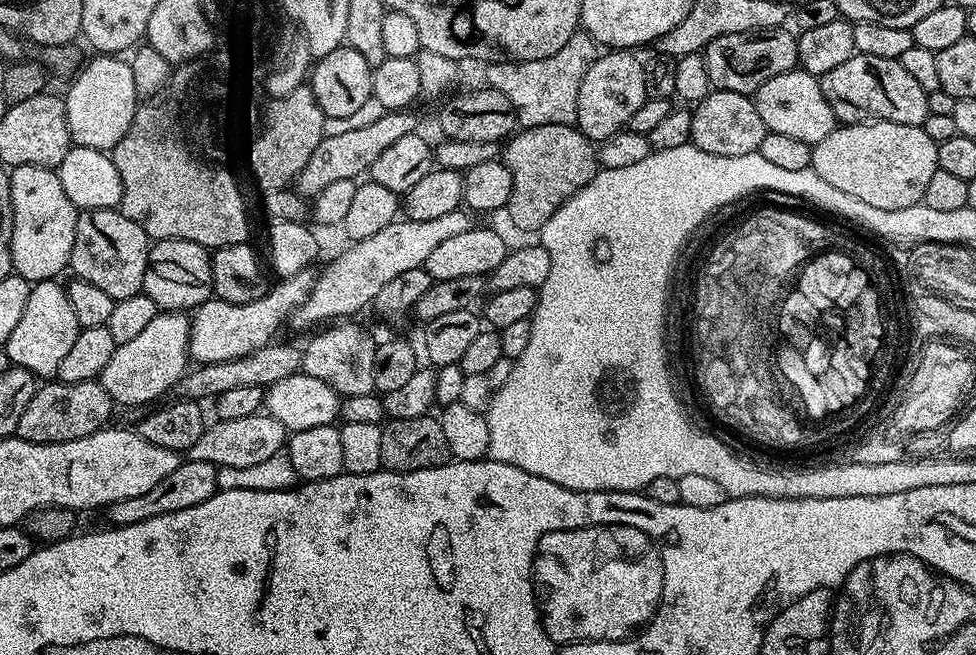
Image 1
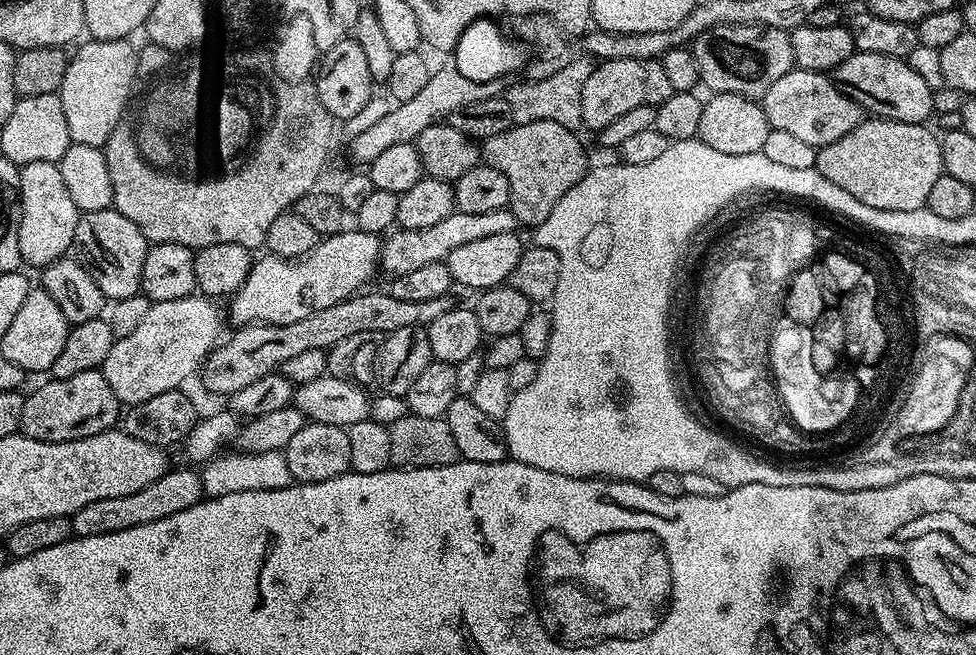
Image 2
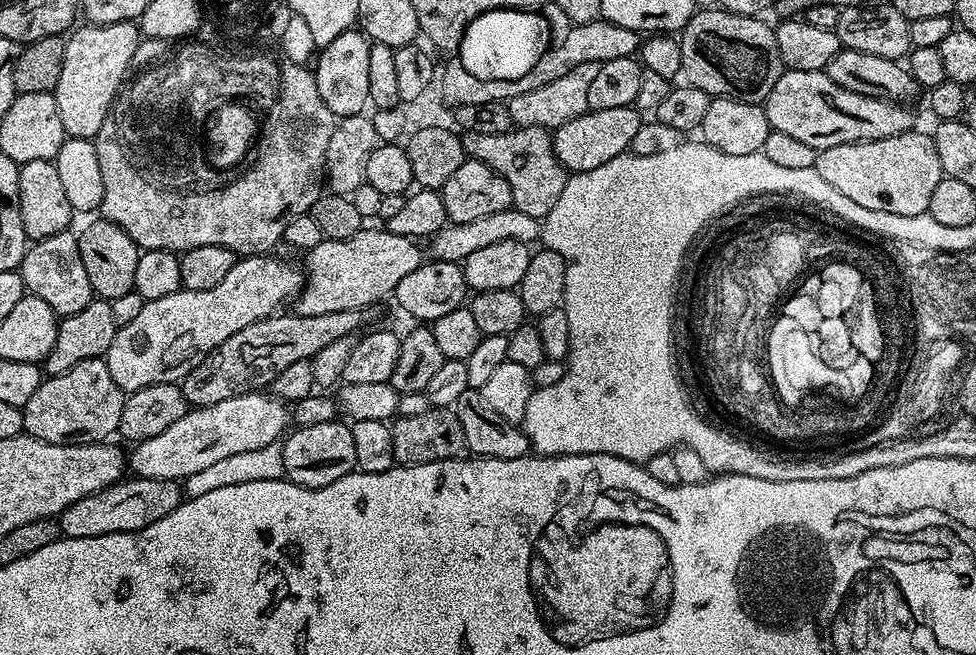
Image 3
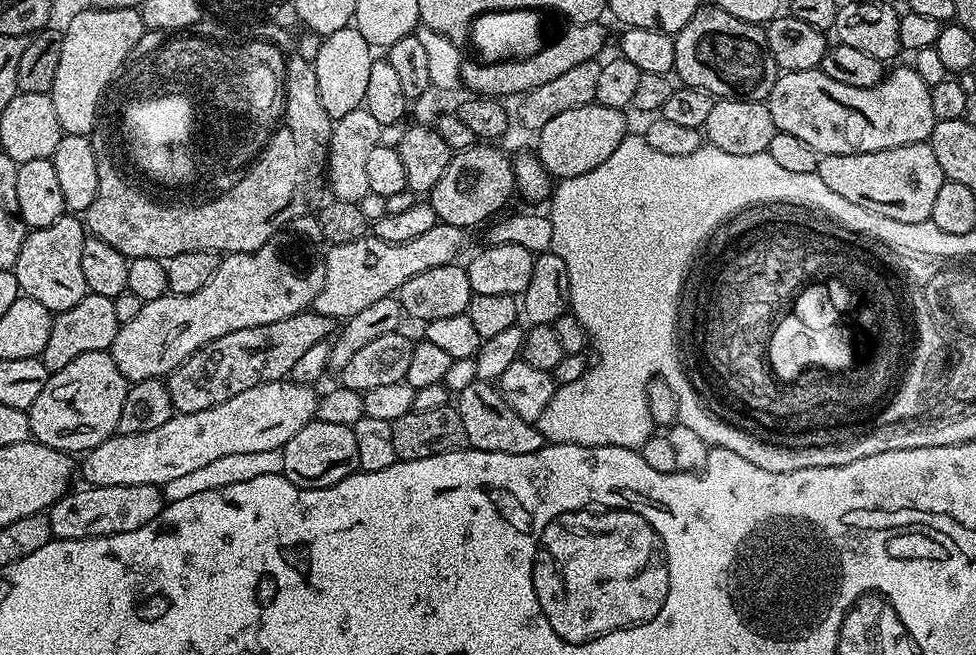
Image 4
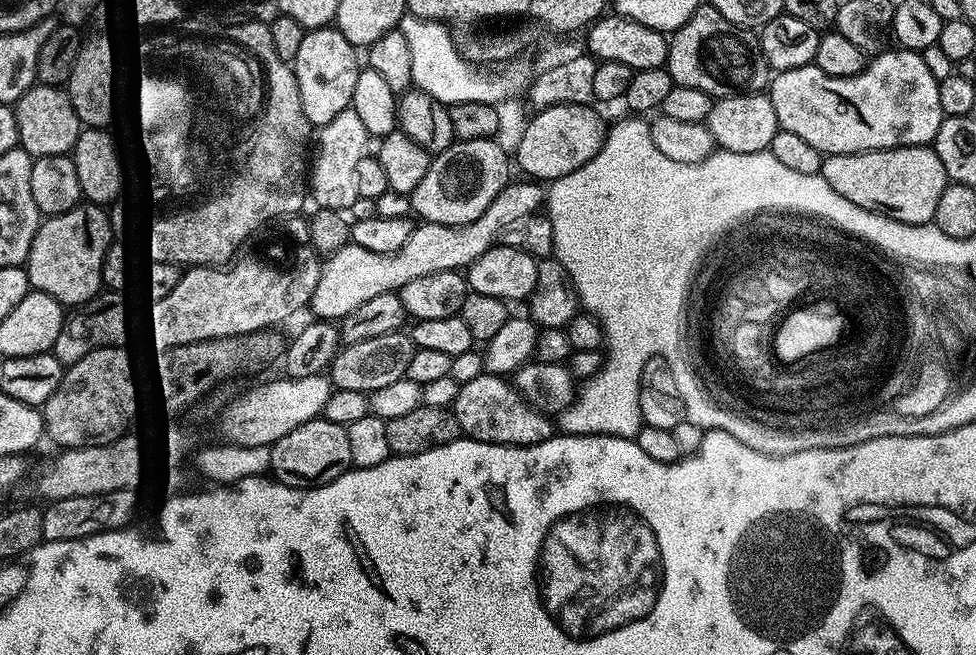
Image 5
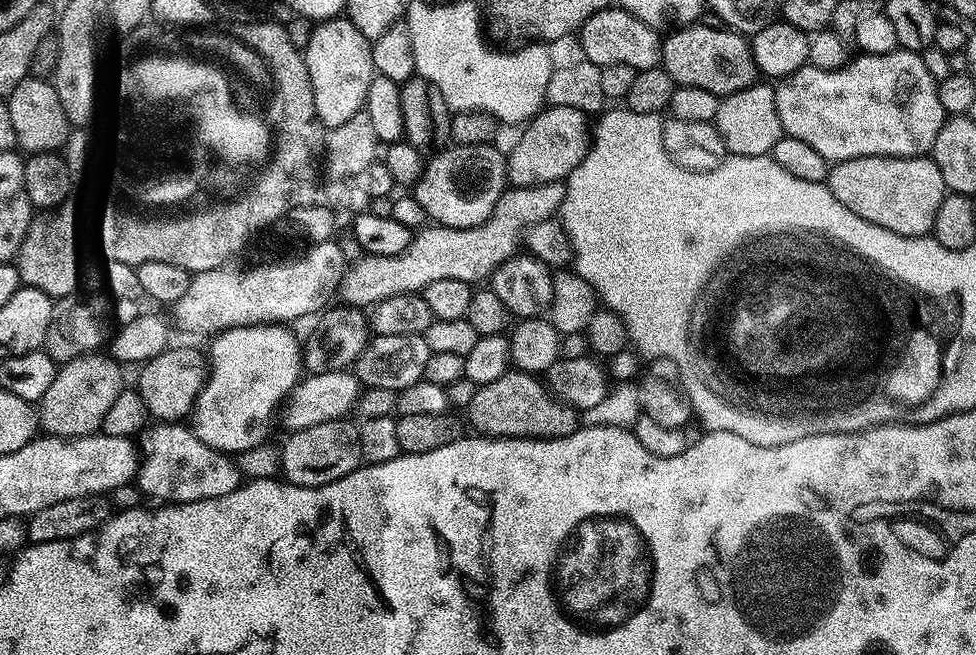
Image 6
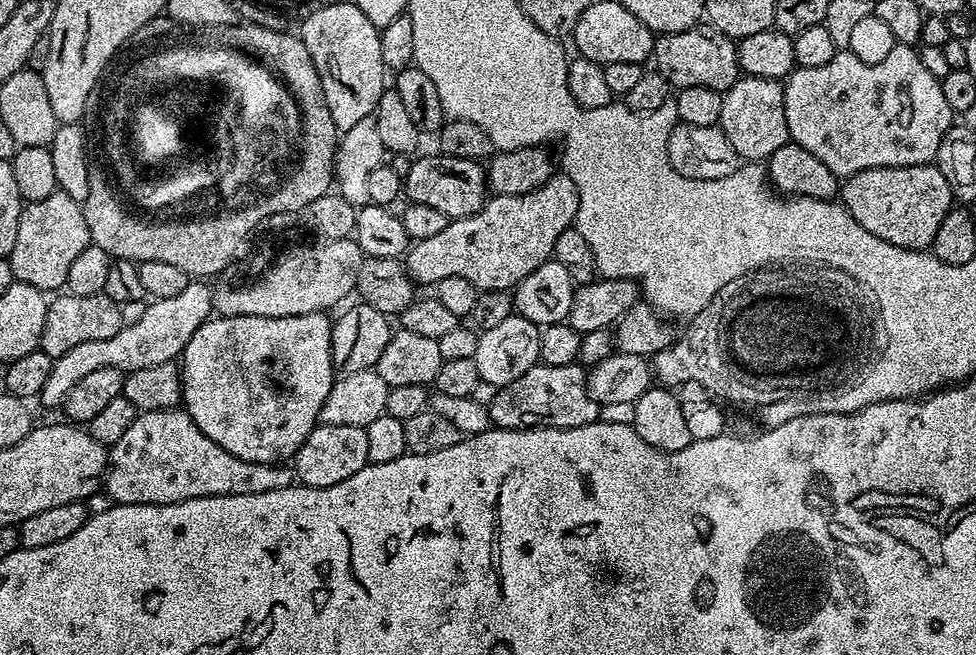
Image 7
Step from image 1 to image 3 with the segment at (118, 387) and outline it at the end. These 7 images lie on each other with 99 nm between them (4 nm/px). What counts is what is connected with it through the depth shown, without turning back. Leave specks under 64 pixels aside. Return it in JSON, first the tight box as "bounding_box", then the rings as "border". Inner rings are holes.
{"bounding_box":[106,254,301,394],"border":[[[257,254],[237,259],[236,264],[226,270],[225,276],[217,284],[204,290],[186,288],[165,296],[153,295],[145,299],[142,311],[134,317],[134,322],[117,327],[114,342],[110,342],[106,353],[110,378],[114,378],[125,394],[137,392],[151,384],[163,384],[169,379],[168,372],[174,371],[179,364],[187,365],[195,352],[207,354],[230,338],[230,334],[238,334],[238,330],[273,315],[279,309],[276,307],[286,303],[288,295],[290,300],[301,284],[301,273],[299,276],[292,265],[279,260],[276,254]]]}

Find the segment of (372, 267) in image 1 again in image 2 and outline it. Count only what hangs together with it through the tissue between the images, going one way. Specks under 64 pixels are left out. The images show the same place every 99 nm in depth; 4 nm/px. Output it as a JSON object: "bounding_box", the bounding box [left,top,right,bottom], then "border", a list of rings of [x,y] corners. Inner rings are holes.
{"bounding_box":[380,207,517,278],"border":[[[509,207],[489,210],[483,214],[455,211],[450,214],[450,218],[442,218],[442,222],[437,222],[435,226],[426,226],[422,230],[400,228],[393,231],[387,237],[389,240],[383,241],[380,268],[388,271],[392,278],[399,278],[419,270],[421,266],[430,266],[430,262],[447,261],[450,250],[458,250],[458,246],[463,246],[466,242],[479,242],[481,238],[491,238],[494,234],[510,234],[516,232],[517,228],[516,219]]]}

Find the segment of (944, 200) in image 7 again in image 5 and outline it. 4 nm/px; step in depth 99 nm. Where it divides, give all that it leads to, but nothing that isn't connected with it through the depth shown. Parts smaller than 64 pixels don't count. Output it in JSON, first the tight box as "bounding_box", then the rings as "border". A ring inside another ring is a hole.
{"bounding_box":[820,146,950,224],"border":[[[905,146],[880,148],[877,152],[851,152],[824,156],[820,175],[854,206],[894,218],[903,224],[930,224],[935,221],[938,198],[950,183],[946,166],[938,158],[935,147]]]}

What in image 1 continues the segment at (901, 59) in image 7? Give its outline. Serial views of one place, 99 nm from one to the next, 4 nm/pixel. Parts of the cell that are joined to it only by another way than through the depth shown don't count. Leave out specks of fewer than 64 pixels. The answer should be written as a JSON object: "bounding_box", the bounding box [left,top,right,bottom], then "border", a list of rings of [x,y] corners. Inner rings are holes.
{"bounding_box":[754,70,838,145],"border":[[[803,70],[783,72],[766,82],[762,82],[762,86],[754,94],[754,99],[762,122],[768,131],[774,134],[786,134],[789,138],[799,138],[802,142],[814,145],[822,142],[822,138],[826,138],[826,134],[830,134],[838,126],[834,110],[830,108],[830,102],[826,102],[826,94],[822,94],[819,79]]]}

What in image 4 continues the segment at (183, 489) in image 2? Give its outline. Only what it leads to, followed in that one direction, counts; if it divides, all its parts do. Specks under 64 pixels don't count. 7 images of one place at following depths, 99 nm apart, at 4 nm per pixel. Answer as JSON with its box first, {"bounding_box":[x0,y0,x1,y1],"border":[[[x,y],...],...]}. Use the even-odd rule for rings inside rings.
{"bounding_box":[46,484,166,540],"border":[[[155,484],[78,488],[69,491],[68,495],[53,504],[46,513],[52,535],[57,540],[89,540],[138,530],[150,523],[164,509],[166,503],[163,491]]]}

